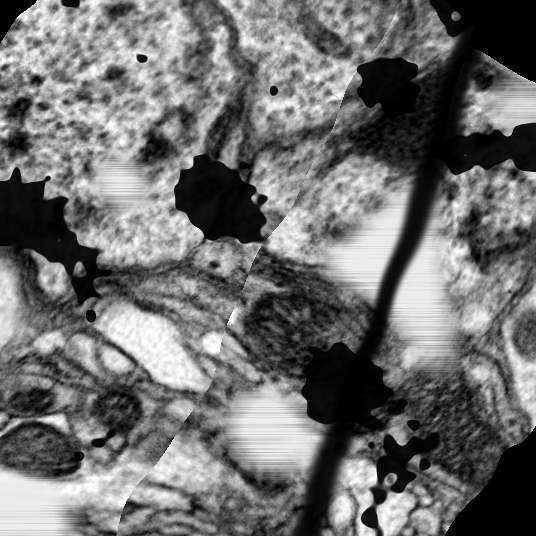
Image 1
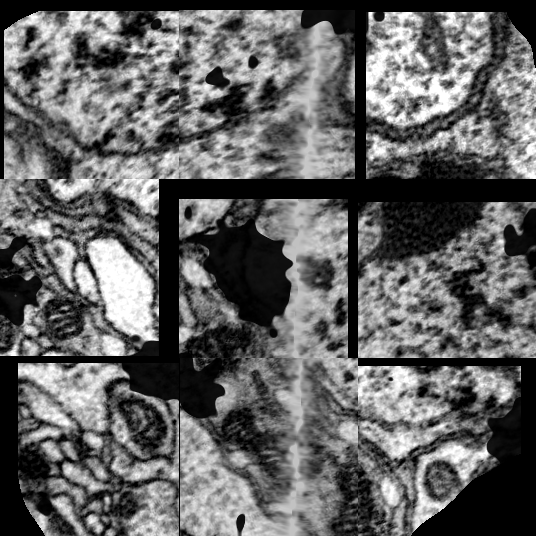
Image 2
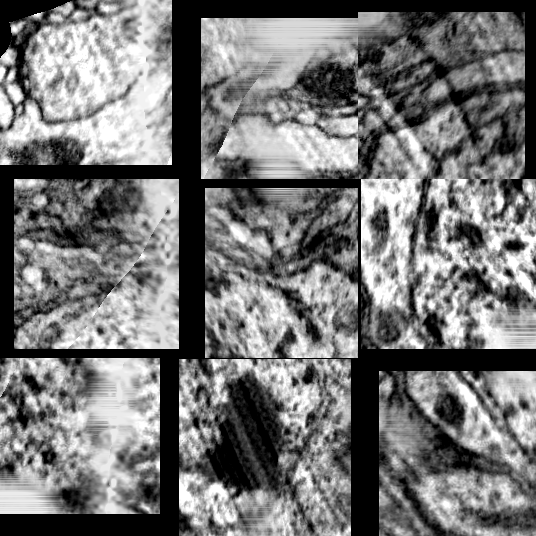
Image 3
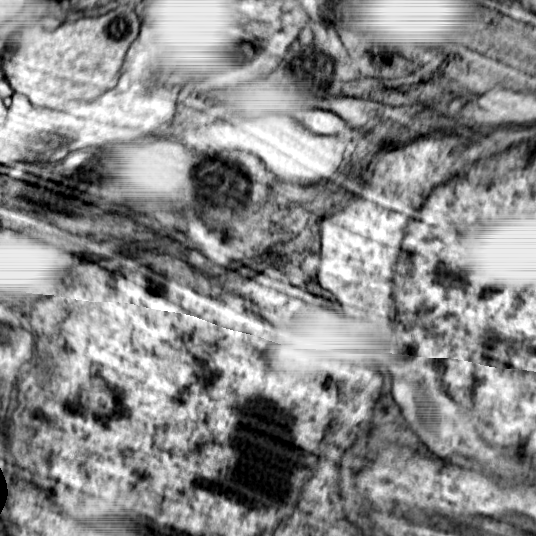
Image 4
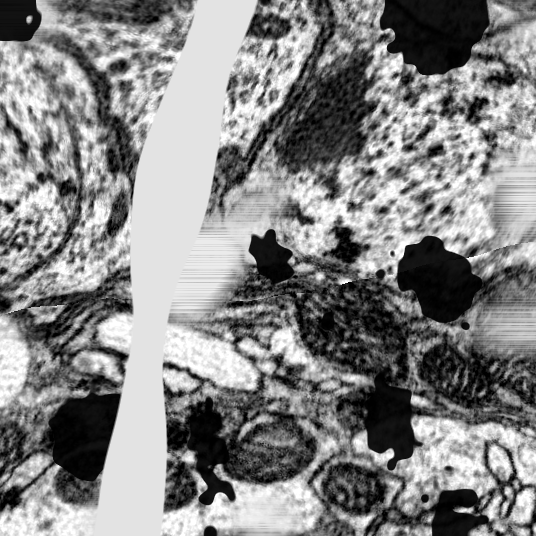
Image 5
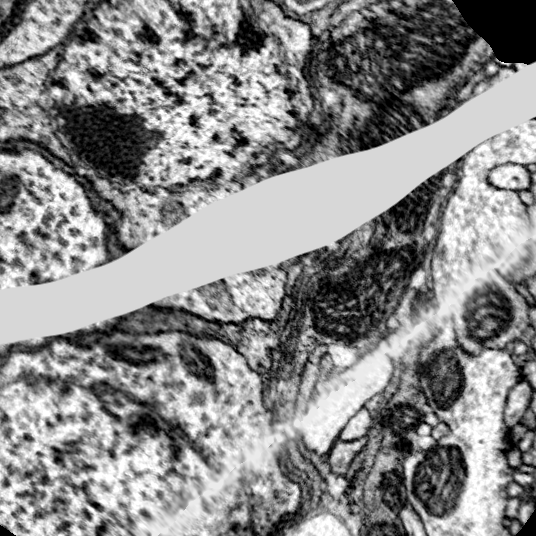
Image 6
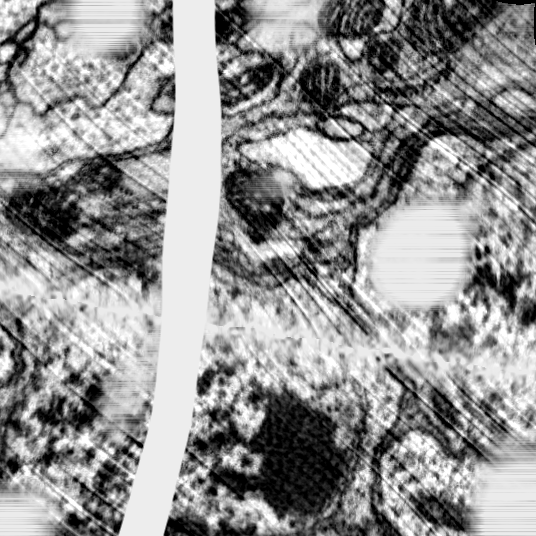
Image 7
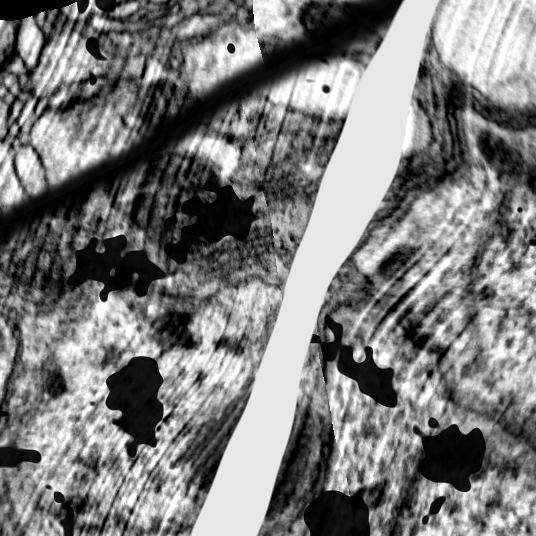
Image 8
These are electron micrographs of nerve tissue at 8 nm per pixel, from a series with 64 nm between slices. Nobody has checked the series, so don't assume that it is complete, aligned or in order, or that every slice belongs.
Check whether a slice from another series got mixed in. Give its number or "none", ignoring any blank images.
none

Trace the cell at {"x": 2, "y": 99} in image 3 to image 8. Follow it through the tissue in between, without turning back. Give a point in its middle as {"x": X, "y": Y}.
{"x": 30, "y": 172}

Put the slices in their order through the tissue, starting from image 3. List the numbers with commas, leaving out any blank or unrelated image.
3, 4, 7, 2, 1, 6, 5, 8

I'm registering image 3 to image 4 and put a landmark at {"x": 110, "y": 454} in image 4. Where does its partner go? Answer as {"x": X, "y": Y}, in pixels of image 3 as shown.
{"x": 78, "y": 430}

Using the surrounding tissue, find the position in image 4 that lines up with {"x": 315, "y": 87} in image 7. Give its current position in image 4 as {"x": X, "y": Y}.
{"x": 308, "y": 78}

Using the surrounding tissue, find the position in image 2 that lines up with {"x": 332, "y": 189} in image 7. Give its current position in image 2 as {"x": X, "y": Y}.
{"x": 142, "y": 270}

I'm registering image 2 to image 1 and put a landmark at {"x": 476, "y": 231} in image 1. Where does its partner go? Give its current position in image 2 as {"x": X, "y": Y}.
{"x": 433, "y": 375}

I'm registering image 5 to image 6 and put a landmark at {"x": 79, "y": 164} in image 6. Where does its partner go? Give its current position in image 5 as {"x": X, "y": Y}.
{"x": 300, "y": 93}

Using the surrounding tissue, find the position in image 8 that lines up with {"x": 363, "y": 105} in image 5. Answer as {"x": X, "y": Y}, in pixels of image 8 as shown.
{"x": 189, "y": 460}

